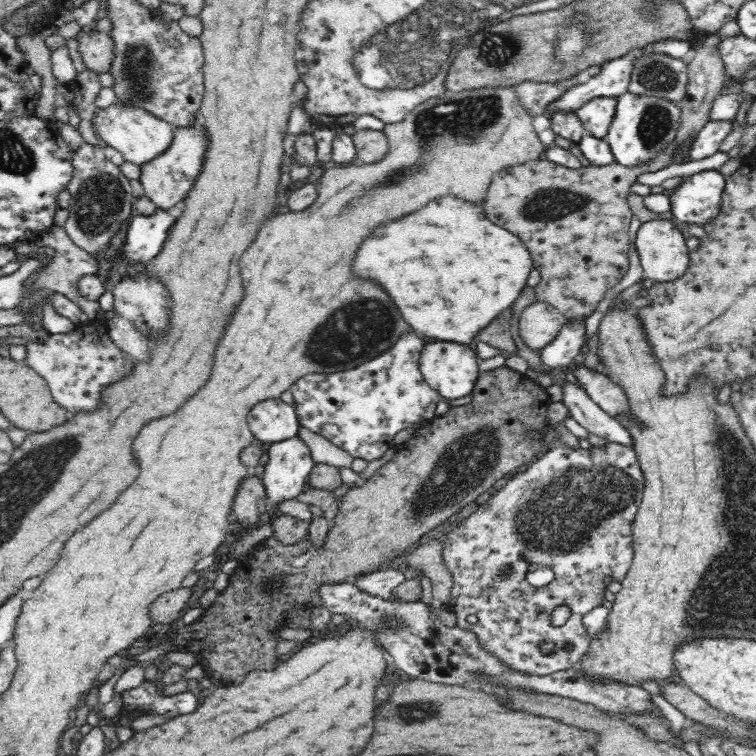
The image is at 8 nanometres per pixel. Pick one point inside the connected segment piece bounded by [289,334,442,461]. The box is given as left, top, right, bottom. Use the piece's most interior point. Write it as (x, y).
(360, 410)

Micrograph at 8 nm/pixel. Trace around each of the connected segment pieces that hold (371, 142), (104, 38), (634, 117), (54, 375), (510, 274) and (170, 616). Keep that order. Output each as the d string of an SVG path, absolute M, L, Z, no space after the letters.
M362 129L351 137L356 147L356 161L360 164L376 163L388 152L389 140L383 130Z
M89 27L80 35L78 52L88 70L102 74L110 70L114 58L114 43L108 32Z
M628 91L617 96L616 112L605 137L616 163L633 167L651 161L674 140L680 117L680 107L670 100Z
M84 331L83 337L50 334L44 343L28 342L26 349L24 363L46 380L54 401L74 414L98 408L101 390L120 382L130 370L129 355L120 351L107 332Z
M444 196L440 200L434 200L430 204L426 204L426 208L410 214L410 216L404 216L402 220L394 220L390 224L384 224L382 228L378 228L376 232L372 232L372 236L368 236L366 242L362 242L362 248L358 250L358 256L354 260L354 272L362 274L362 276L368 276L372 280L378 280L378 284L392 296L392 300L396 302L396 306L400 308L404 320L416 330L416 332L422 332L424 336L430 336L430 338L438 338L438 340L448 340L448 342L460 342L460 344L468 344L474 340L475 336L484 330L500 312L508 310L514 300L520 296L520 292L524 290L526 286L526 280L530 271L534 269L534 261L530 256L530 250L524 246L524 242L514 236L512 232L504 230L502 226L496 226L492 224L484 212L482 212L481 204L470 204L470 202L462 202L458 198L450 198L450 196Z
M180 587L176 590L161 594L149 606L149 617L154 624L170 624L179 622L180 612L184 610L186 602L190 598L191 590L188 587Z

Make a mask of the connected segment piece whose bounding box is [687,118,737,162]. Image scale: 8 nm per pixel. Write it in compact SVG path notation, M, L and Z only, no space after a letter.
M737 118L726 121L720 120L720 122L709 120L695 136L687 152L687 162L702 160L712 156L720 148L722 140L732 132L732 127L736 123Z

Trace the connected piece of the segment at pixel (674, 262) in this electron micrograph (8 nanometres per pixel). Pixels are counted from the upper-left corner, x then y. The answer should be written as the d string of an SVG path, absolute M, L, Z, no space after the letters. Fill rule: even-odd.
M654 219L642 223L636 232L635 242L645 279L652 279L655 282L670 282L686 275L688 264L690 264L688 256L692 253L689 253L686 238L676 227L675 221Z

